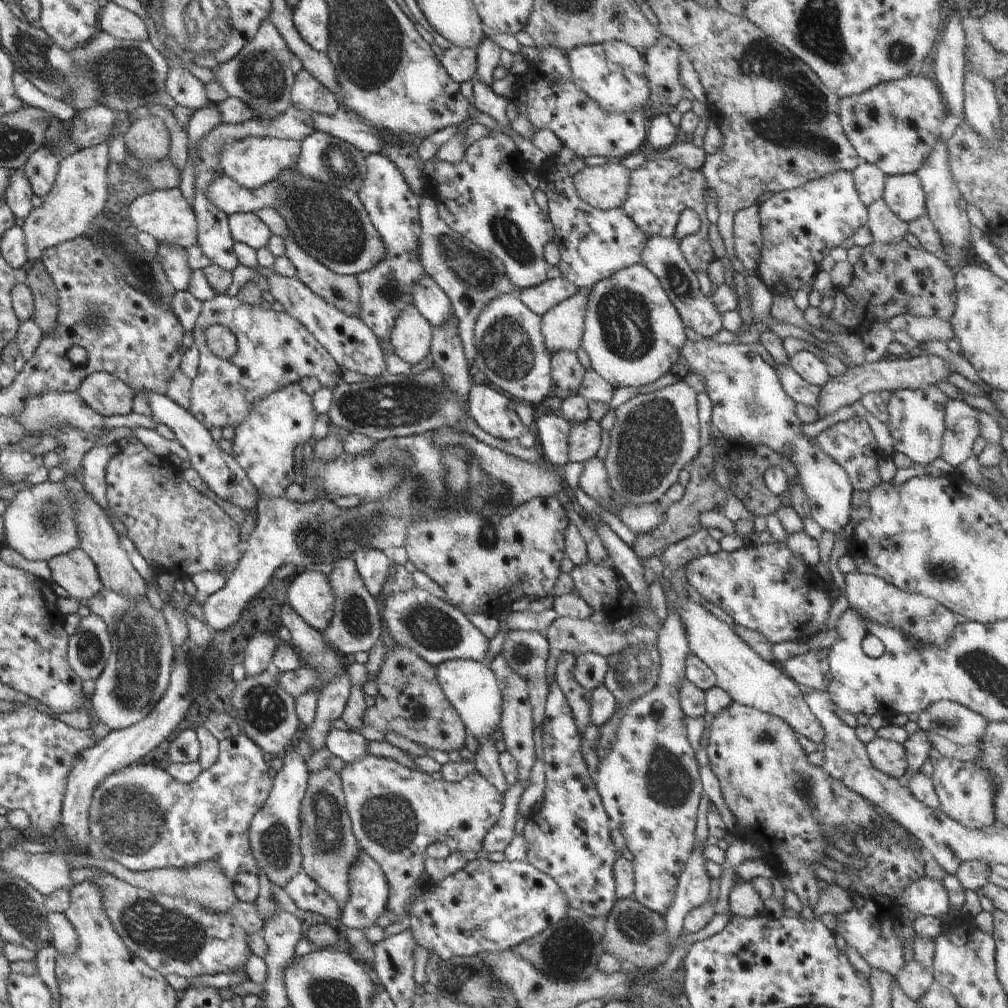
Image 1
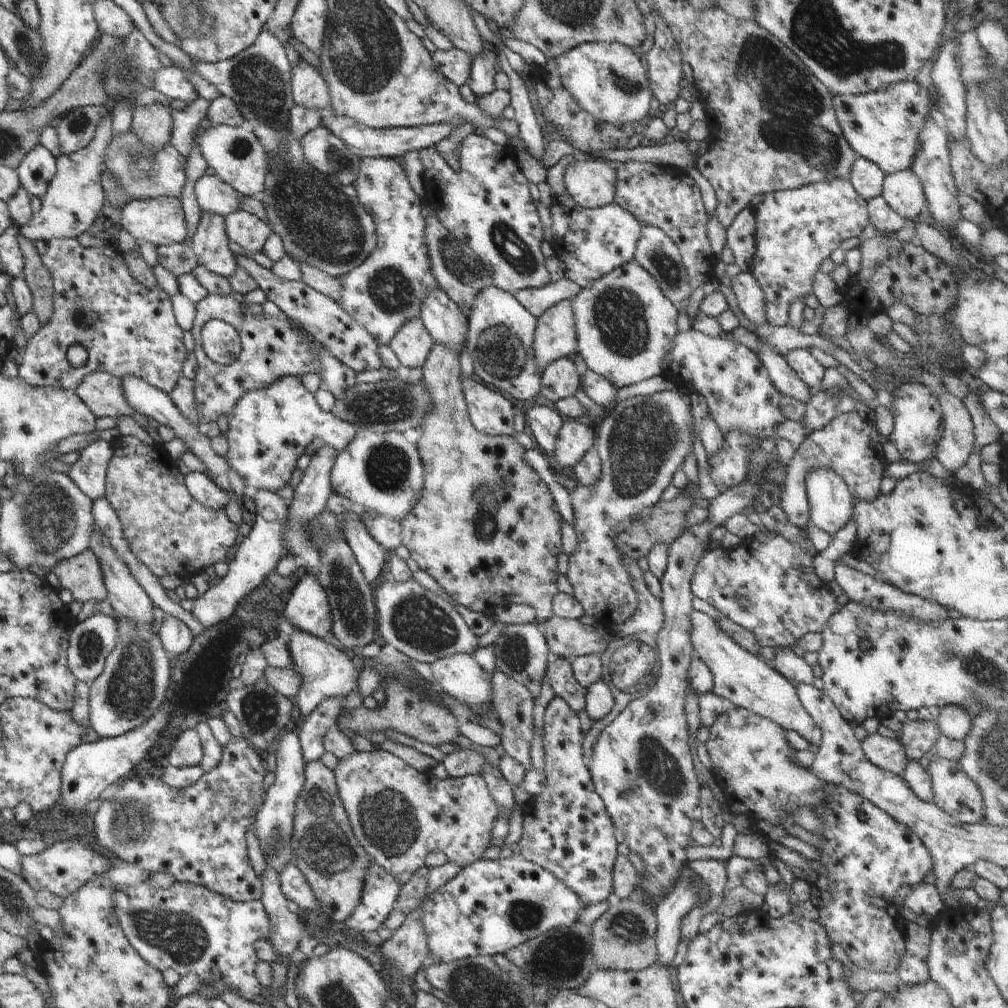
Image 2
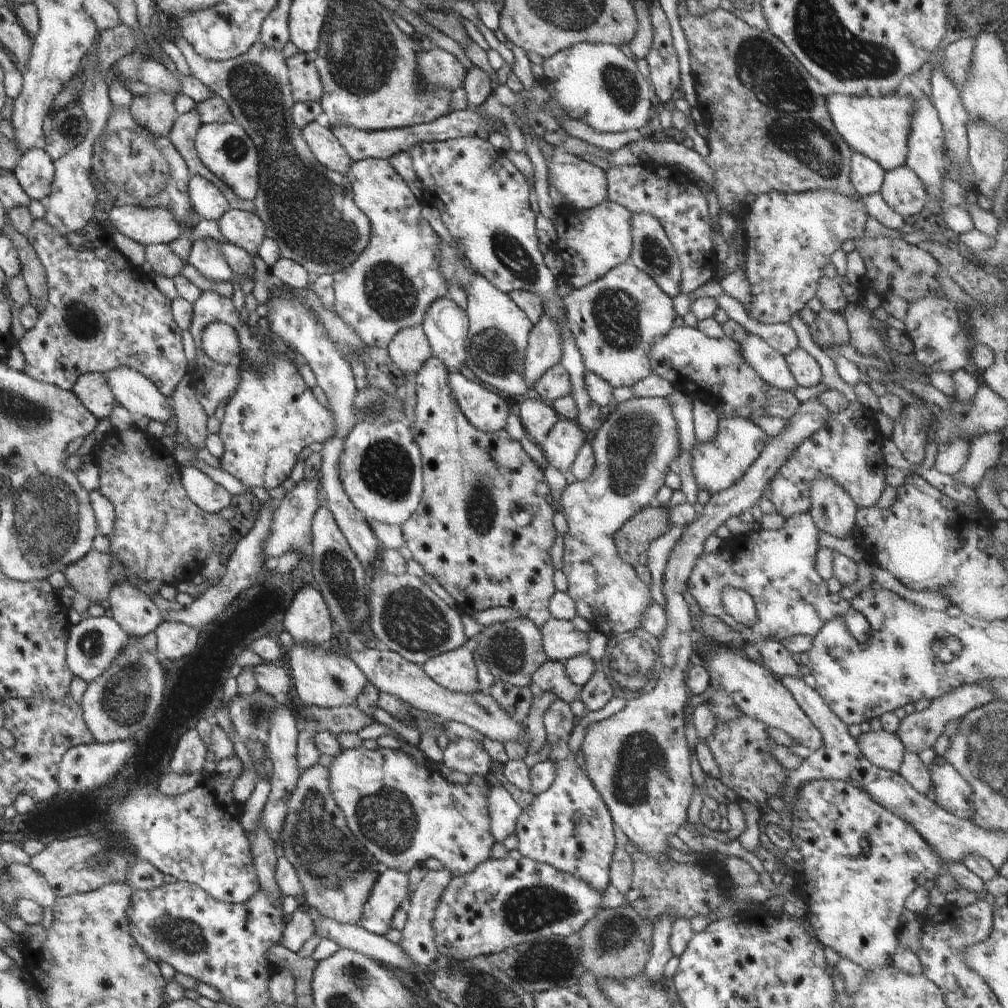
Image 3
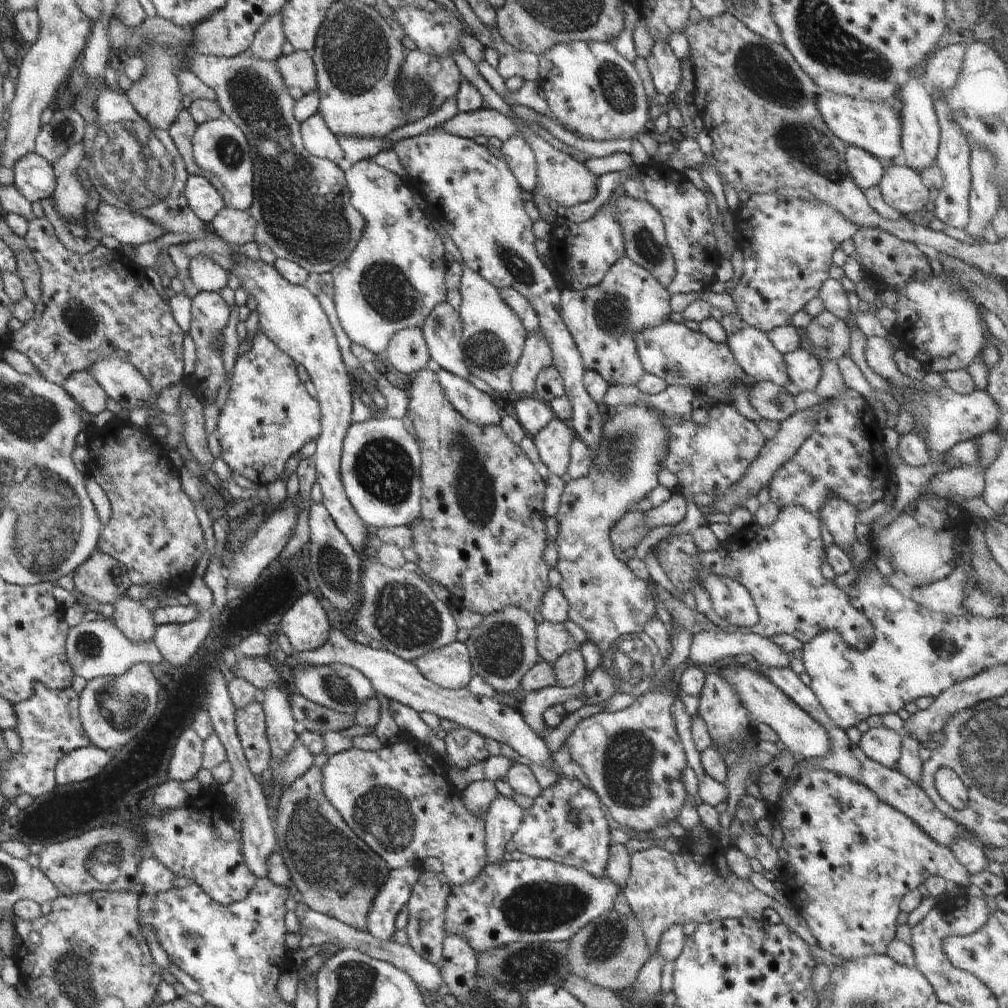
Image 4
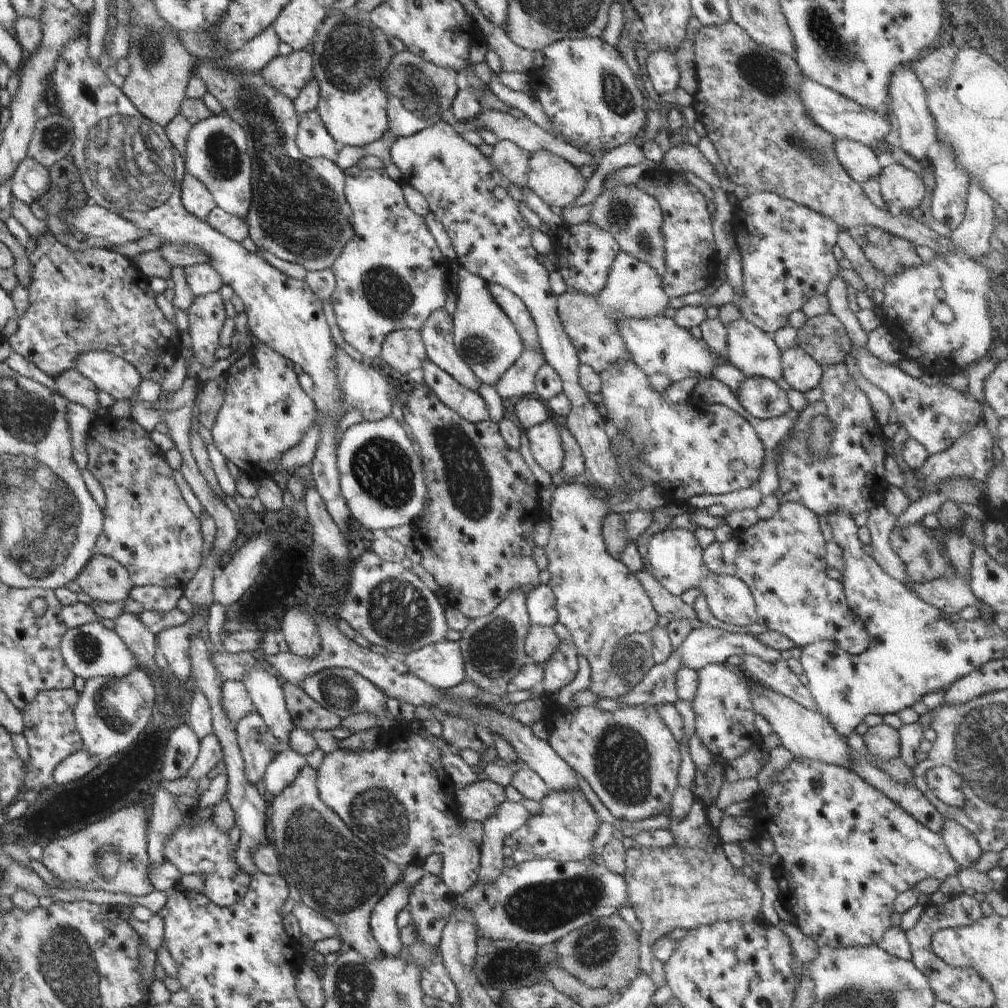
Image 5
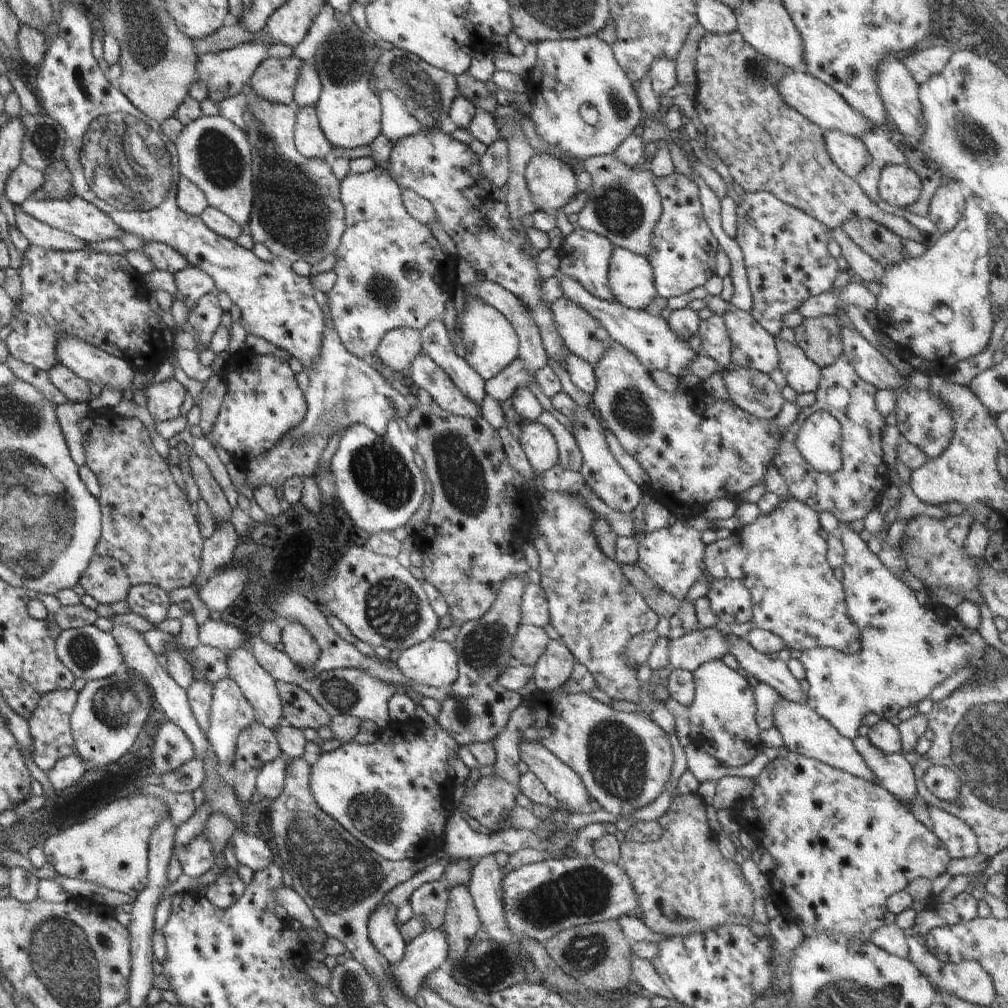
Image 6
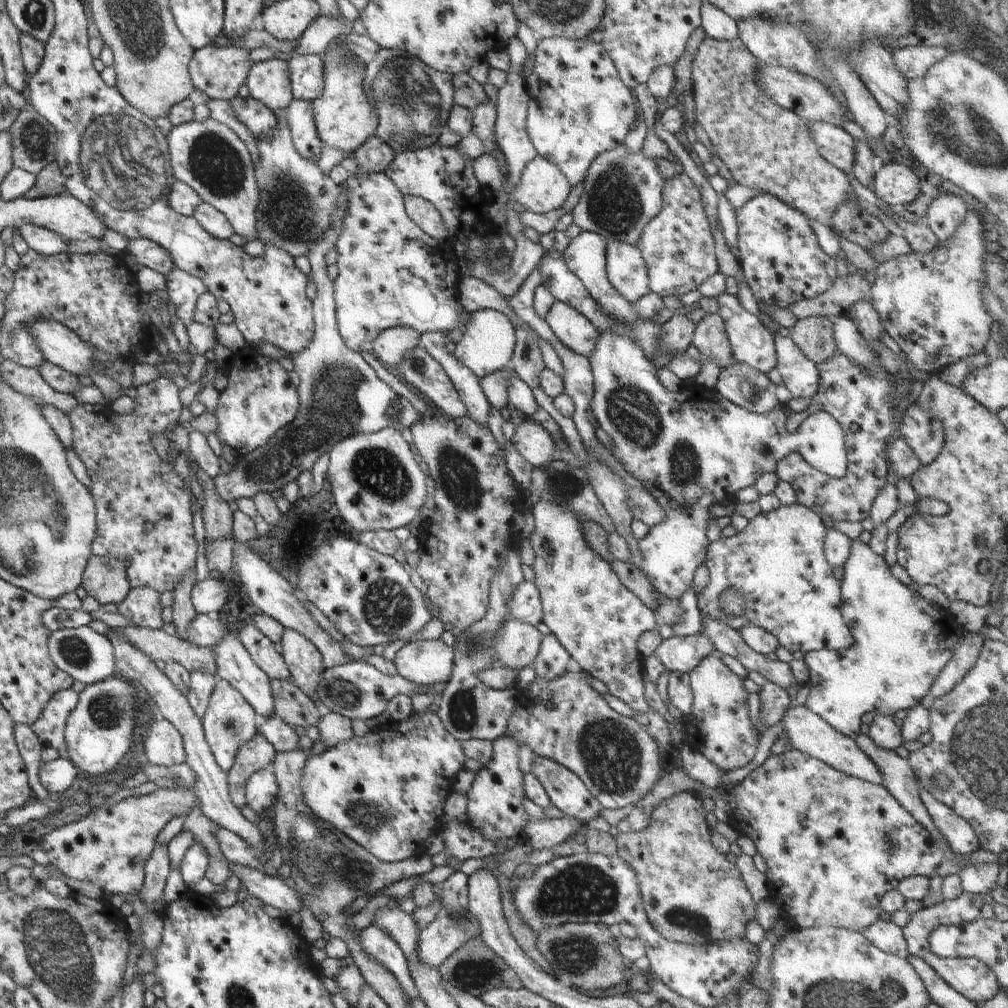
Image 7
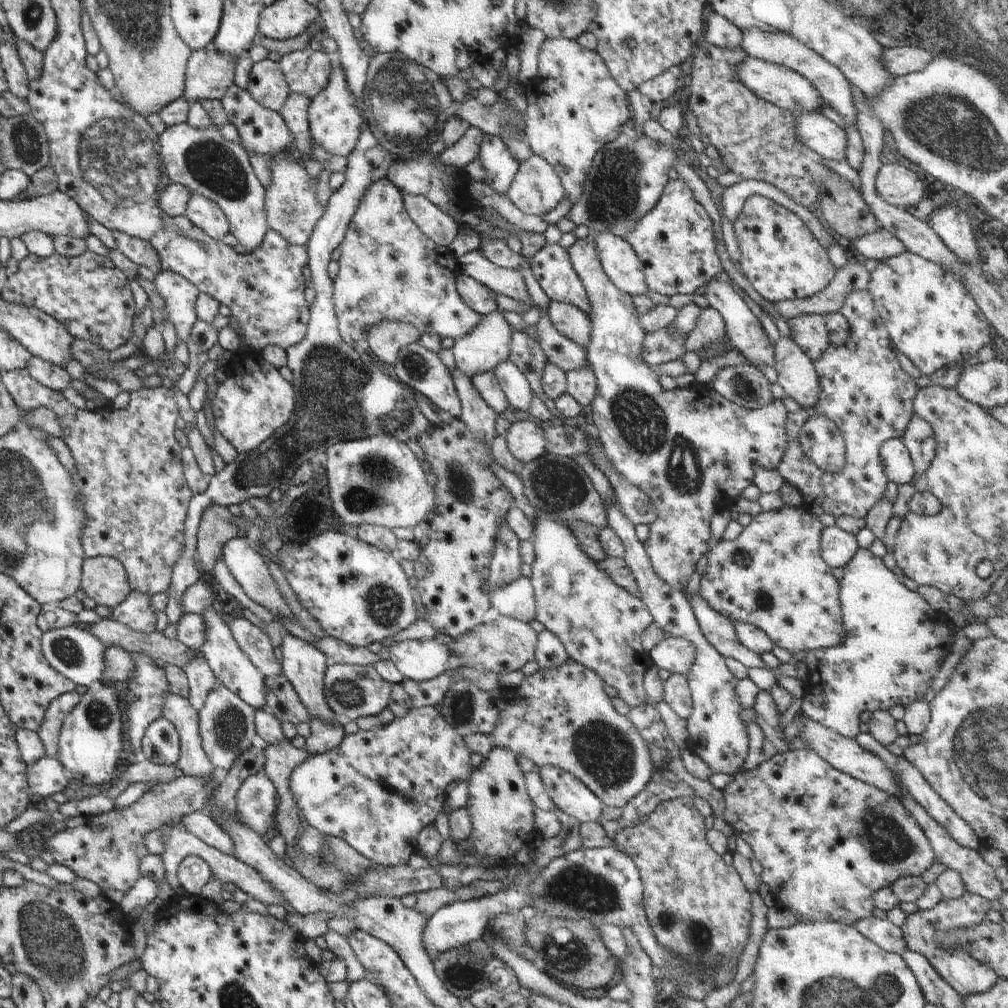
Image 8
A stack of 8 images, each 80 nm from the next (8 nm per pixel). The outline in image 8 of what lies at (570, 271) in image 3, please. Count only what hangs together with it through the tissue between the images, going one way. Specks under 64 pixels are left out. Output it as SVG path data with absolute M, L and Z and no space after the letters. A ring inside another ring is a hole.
M594 234L576 239L567 251L591 306L588 316L592 330L586 358L597 382L597 391L591 402L592 418L599 430L597 439L612 466L631 485L638 486L652 499L657 517L649 524L646 554L662 582L674 590L684 591L695 572L696 563L711 548L710 520L722 500L726 496L739 497L744 488L753 484L757 470L774 470L779 465L788 446L785 431L788 412L782 401L774 398L766 406L750 410L726 400L704 384L685 389L678 387L673 391L662 388L655 368L643 362L641 348L646 334L637 321L633 297L614 286L603 271ZM815 415L813 419L808 419L799 434L799 445L803 454L815 464L817 470L827 473L842 472L846 458L845 442L838 427L828 417Z

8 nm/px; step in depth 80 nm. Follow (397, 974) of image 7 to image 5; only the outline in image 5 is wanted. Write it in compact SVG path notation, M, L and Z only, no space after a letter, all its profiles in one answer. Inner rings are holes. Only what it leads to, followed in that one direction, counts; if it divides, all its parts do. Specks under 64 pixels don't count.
M421 864L405 866L401 881L392 885L386 894L382 895L369 918L372 936L386 957L397 958L404 946L400 941L400 929L397 925L398 913L408 909L409 896L412 887L425 875Z

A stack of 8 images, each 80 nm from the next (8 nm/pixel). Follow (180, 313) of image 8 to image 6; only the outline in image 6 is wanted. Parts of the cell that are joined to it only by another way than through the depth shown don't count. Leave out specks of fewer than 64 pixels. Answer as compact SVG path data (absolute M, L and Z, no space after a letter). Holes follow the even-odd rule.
M188 266L173 275L178 293L183 294L183 303L186 303L189 312L201 296L216 293L216 285L212 277L198 267Z

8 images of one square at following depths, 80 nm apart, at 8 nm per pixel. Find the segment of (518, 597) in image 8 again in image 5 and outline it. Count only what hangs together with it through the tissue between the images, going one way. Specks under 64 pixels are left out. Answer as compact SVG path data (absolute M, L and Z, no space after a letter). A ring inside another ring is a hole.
M542 584L526 596L526 608L532 625L553 627L558 622L555 598L554 591Z

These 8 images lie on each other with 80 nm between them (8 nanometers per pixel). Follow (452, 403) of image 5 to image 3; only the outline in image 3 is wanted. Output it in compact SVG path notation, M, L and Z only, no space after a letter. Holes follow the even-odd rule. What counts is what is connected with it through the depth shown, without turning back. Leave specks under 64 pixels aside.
M450 371L447 381L461 411L474 428L485 433L506 428L510 412L505 395L483 388L458 371Z

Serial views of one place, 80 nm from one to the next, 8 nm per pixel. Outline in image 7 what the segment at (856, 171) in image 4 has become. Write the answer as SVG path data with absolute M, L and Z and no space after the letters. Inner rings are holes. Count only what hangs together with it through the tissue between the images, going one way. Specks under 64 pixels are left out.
M827 122L807 123L810 134L818 147L818 152L830 164L837 166L848 177L852 177L855 161L855 138L842 127L835 127Z

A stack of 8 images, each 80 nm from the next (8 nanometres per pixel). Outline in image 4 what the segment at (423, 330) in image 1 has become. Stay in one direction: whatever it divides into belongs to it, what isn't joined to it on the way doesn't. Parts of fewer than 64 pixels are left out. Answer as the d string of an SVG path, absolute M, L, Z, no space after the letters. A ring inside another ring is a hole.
M421 328L402 329L393 334L383 357L396 370L411 376L432 363Z

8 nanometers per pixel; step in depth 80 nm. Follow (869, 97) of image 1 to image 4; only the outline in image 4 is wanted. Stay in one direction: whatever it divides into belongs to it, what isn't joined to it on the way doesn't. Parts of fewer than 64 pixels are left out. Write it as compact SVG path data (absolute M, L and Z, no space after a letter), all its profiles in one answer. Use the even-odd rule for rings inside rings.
M818 88L817 109L830 130L846 145L855 146L873 154L878 160L894 160L901 152L901 134L903 131L900 108L895 100L870 102L855 99L832 91Z

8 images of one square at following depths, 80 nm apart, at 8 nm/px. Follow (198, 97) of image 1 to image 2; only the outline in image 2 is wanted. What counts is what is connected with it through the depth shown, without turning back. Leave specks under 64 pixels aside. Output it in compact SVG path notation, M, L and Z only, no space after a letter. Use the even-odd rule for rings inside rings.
M174 65L157 70L153 79L153 88L162 92L171 101L184 100L193 103L200 97L184 71Z

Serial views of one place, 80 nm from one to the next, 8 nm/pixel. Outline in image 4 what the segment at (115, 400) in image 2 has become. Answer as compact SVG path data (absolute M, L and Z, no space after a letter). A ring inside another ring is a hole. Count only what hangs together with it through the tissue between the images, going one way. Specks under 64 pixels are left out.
M88 371L71 374L60 386L92 417L107 409L109 396Z

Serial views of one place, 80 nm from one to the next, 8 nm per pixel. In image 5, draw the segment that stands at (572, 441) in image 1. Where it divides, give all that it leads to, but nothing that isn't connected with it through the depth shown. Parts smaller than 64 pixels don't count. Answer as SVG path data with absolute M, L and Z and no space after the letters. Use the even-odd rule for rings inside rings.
M546 420L524 431L527 433L534 460L548 474L558 473L562 468L565 455L559 428L552 421Z

